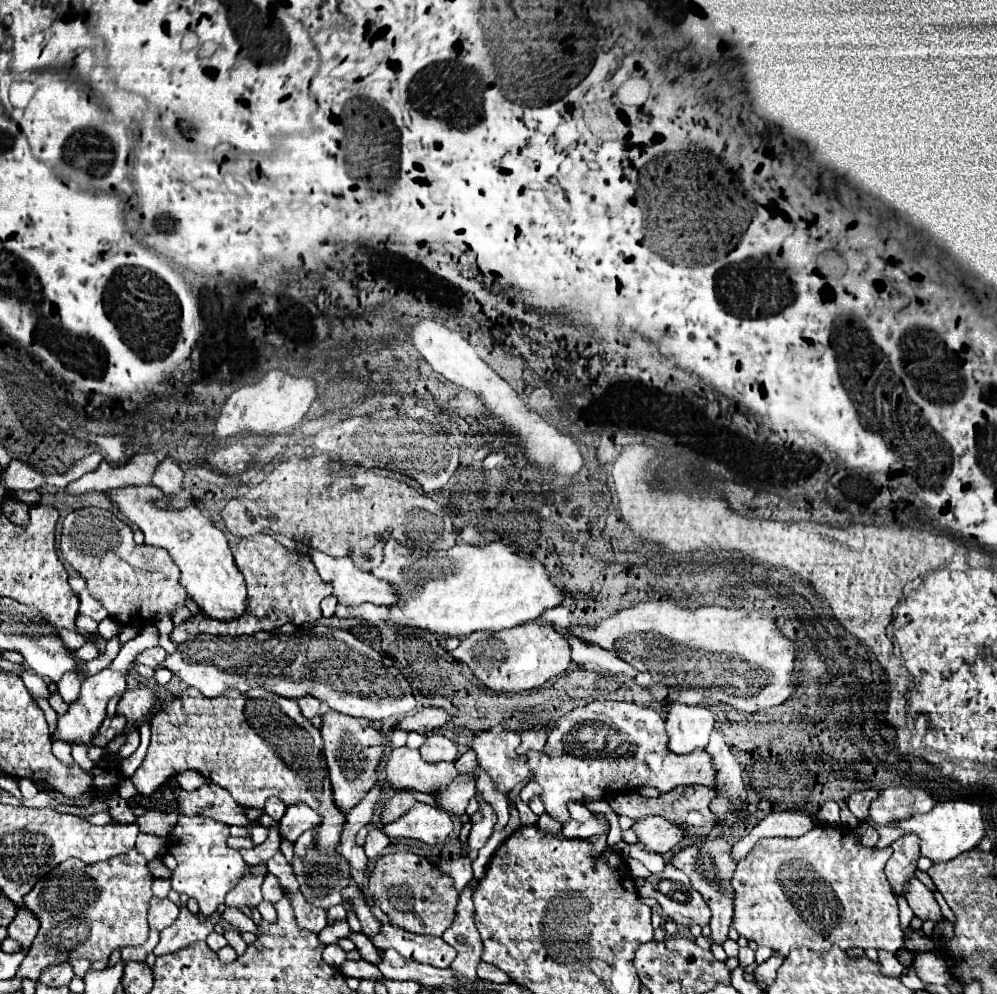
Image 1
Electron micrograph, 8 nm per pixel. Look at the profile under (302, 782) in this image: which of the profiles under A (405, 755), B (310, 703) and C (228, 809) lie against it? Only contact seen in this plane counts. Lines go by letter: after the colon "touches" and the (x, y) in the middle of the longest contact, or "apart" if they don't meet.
A: apart
B: touches (301, 712)
C: touches (229, 794)

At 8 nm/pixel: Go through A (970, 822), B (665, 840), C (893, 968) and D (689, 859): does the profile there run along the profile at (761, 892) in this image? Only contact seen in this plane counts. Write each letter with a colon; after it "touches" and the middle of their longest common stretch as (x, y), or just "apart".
A: touches (882, 847)
B: apart
C: touches (887, 951)
D: touches (733, 894)

